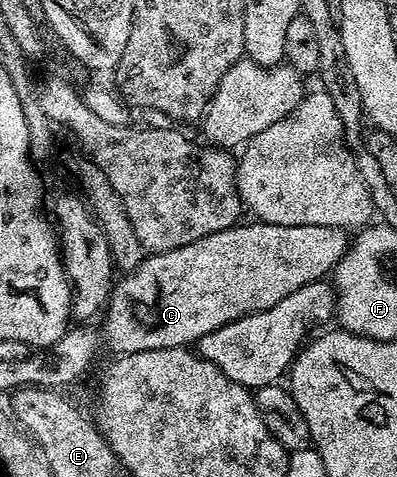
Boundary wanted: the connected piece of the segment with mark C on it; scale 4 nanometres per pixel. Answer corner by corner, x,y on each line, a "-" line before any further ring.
250,220
247,226
242,225
235,224
228,227
227,230
212,232
211,235
206,235
202,239
192,240
191,243
180,248
173,248
172,251
160,252
159,254
151,253
142,259
141,265
137,266
136,269
117,279
114,289
110,291
110,300
104,311
106,342
115,350
113,352
115,355
135,354
136,352
148,352
149,350
159,350
160,348
176,348
177,346
189,347
191,344
197,343
198,339
208,332
212,332
232,320
243,318
245,314
255,314
261,310
272,308
276,304
280,304
280,300
284,300
284,296
292,296
292,292
296,292
296,288
304,288
304,284
312,284
325,279
333,271
338,261
344,257
346,249
350,247
352,241
351,235
346,235
349,233
341,226
321,226
320,224
285,226
284,224
268,224
257,220

